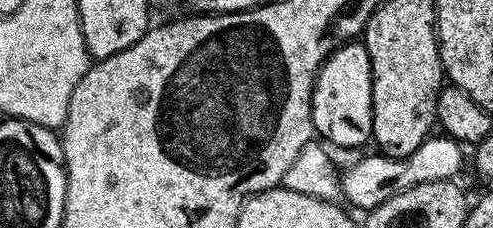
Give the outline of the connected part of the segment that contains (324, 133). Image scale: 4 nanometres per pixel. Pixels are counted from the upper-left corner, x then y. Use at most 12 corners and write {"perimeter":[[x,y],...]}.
{"perimeter":[[365,43],[326,57],[310,103],[314,131],[370,144],[372,77]]}

